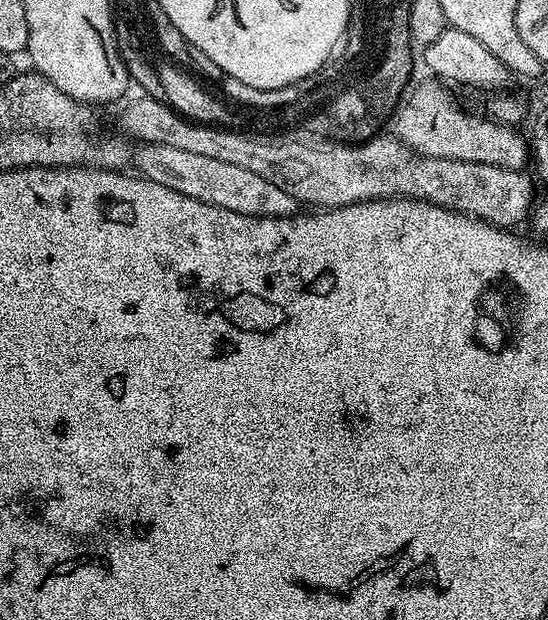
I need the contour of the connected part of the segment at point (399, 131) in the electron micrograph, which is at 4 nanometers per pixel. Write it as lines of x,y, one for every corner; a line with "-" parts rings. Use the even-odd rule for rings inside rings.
436,80
428,81
432,82
422,83
416,91
413,89
395,111
394,134
401,142
423,158
466,160
478,164
494,164
511,170
523,170
529,165
529,139
525,135
523,138
516,131
515,125
491,116
483,118
480,114
471,114
470,111
463,110
456,103
455,96
451,94
453,91
447,85

